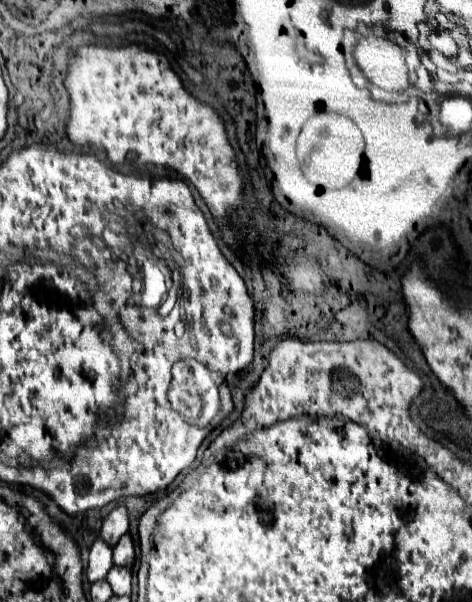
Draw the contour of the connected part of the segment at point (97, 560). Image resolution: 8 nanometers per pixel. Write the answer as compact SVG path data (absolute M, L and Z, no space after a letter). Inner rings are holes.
M98 538L94 546L90 548L90 558L88 558L88 568L86 568L88 582L94 584L98 580L104 580L110 568L112 568L112 548Z

